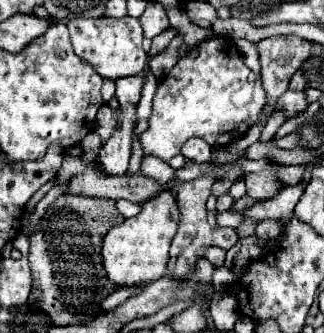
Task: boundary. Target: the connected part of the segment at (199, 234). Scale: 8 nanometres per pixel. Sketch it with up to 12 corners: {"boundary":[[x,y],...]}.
{"boundary":[[212,175],[180,183],[166,277],[184,279],[206,247],[228,251],[238,229],[206,223]]}

